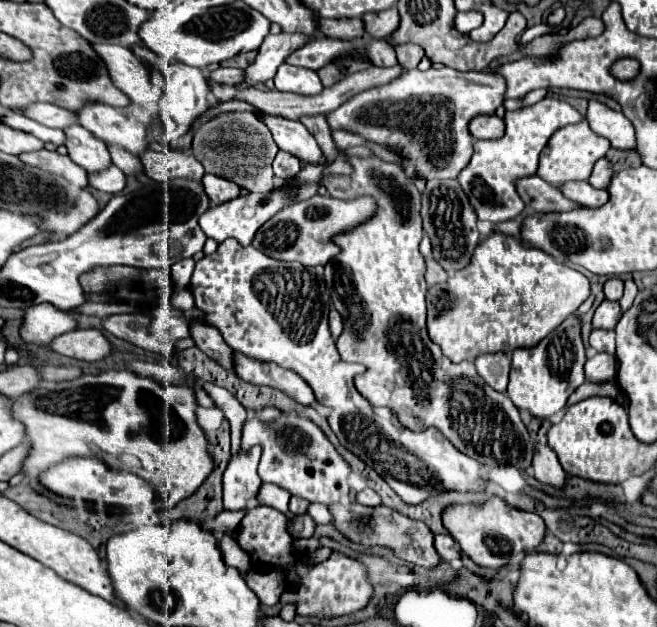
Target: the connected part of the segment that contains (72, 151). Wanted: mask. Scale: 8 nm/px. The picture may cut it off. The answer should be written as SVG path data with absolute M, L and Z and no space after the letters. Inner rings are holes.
M83 126L65 128L65 134L67 134L65 146L69 158L81 168L85 168L89 174L103 172L111 166L107 146L101 140L95 140L95 136L91 136L91 132L87 132Z

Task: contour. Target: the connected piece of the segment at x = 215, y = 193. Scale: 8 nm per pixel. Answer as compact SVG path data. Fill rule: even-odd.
M205 174L201 178L203 182L203 188L205 188L205 194L209 196L211 202L215 204L221 204L225 200L231 200L235 196L239 196L239 186L231 180L225 180L221 176L213 176L213 174Z

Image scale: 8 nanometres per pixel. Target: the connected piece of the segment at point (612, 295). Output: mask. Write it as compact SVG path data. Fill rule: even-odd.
M609 278L605 282L605 298L607 300L619 300L623 296L623 280L621 278Z

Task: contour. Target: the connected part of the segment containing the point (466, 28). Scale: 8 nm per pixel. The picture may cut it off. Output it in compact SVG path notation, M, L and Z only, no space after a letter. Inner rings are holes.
M457 12L457 18L455 18L455 20L457 20L457 22L455 22L457 30L459 30L459 32L463 32L463 34L467 34L467 32L471 32L473 28L477 28L477 26L479 26L481 14L477 14L477 12L467 12L467 14Z

